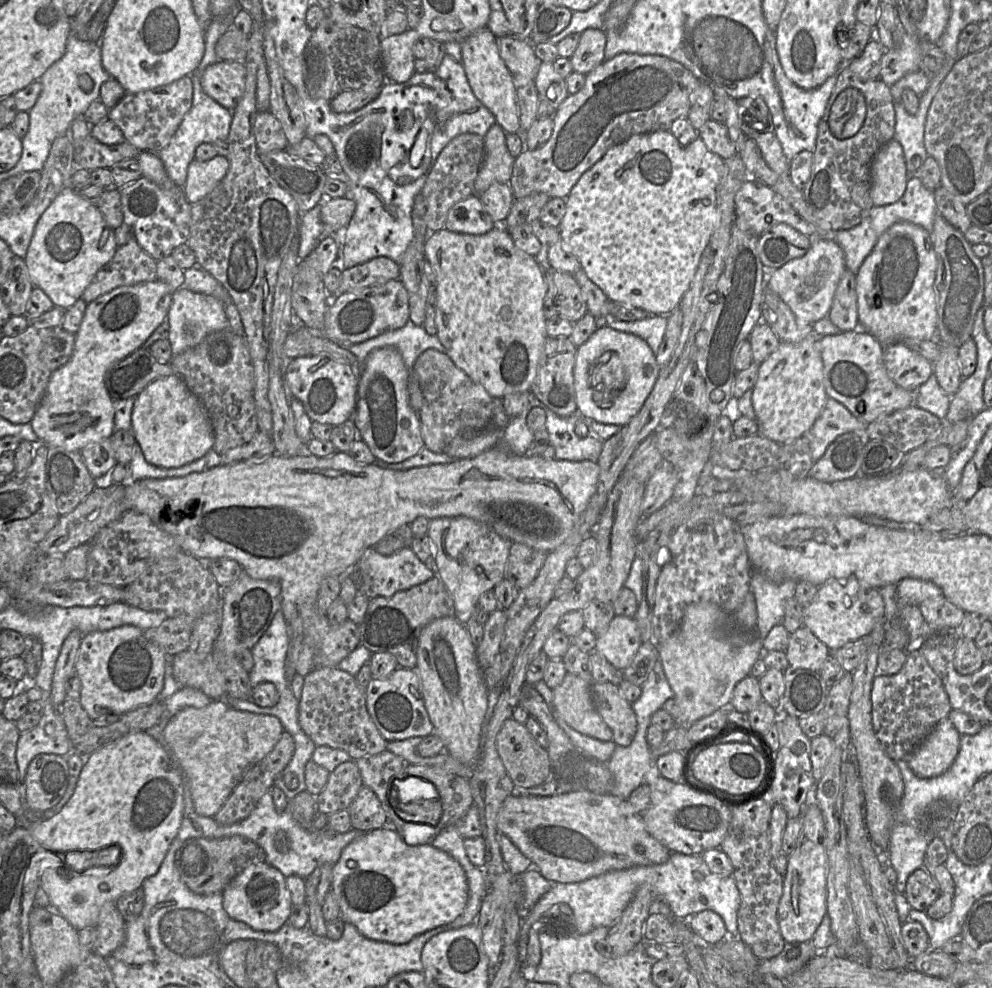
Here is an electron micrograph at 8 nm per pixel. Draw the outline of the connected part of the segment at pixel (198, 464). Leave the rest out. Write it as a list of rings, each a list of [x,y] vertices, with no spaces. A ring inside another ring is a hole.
[[[135,442],[133,456],[128,464],[129,480],[138,481],[147,478],[165,479],[183,477],[190,473],[202,472],[206,469],[207,454],[202,458],[178,468],[159,468],[149,464],[141,450],[140,445]]]

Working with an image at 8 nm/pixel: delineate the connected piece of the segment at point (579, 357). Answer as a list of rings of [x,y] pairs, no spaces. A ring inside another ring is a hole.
[[[607,325],[597,328],[576,351],[573,376],[577,411],[603,424],[624,426],[642,408],[659,373],[656,355],[644,339]]]

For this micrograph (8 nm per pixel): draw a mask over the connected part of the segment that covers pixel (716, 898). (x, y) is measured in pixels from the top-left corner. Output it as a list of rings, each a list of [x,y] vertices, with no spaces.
[[[672,852],[669,859],[662,864],[613,870],[580,882],[552,883],[549,891],[532,910],[522,916],[523,922],[517,942],[522,966],[525,965],[529,930],[545,918],[546,912],[552,906],[559,903],[568,904],[573,912],[575,932],[585,935],[598,927],[611,928],[642,885],[649,885],[653,897],[664,900],[675,917],[688,921],[694,914],[711,910],[723,919],[727,935],[738,937],[737,912],[740,894],[733,876],[719,876],[712,873],[701,854],[686,855]]]

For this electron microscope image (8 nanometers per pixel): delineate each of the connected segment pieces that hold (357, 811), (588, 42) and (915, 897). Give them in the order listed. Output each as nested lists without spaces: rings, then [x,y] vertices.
[[[363,785],[348,808],[353,829],[367,832],[383,828],[387,816],[376,794]]]
[[[586,29],[580,35],[579,43],[569,58],[573,71],[588,74],[604,61],[606,32],[602,29]]]
[[[924,867],[908,877],[904,895],[912,909],[926,912],[940,894],[939,886]]]

